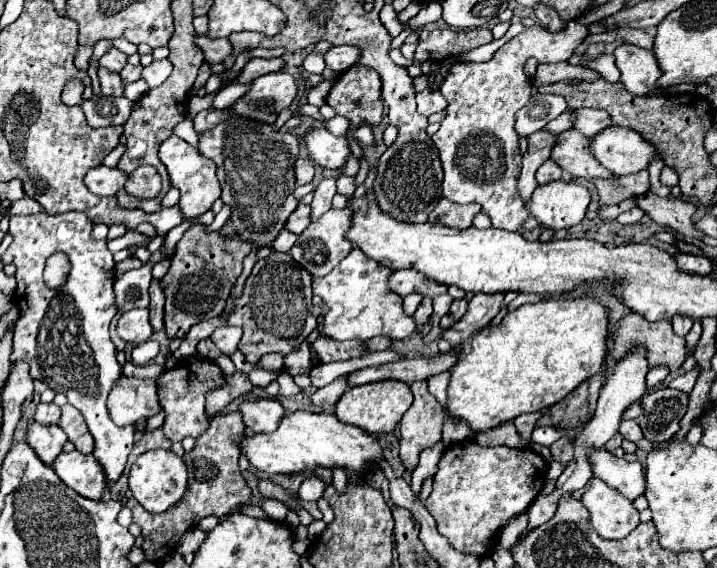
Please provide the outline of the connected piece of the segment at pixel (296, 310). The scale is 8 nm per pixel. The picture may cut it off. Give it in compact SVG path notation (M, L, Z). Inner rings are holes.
M274 252L272 256L260 260L254 264L254 272L246 280L246 290L242 298L238 300L234 312L228 320L212 318L208 322L200 322L192 326L188 336L182 340L180 348L174 352L176 360L190 358L196 352L196 344L204 338L210 338L210 334L220 326L240 326L244 330L244 336L240 340L240 352L246 356L246 360L256 366L264 354L276 352L282 356L288 356L290 352L298 350L300 344L310 336L310 332L318 326L318 318L312 314L312 276L298 264L290 254Z

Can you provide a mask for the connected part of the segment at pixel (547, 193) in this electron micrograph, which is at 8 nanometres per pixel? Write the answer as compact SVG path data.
M556 180L540 184L530 202L530 214L546 228L560 230L578 224L590 204L588 188L576 184L574 180Z

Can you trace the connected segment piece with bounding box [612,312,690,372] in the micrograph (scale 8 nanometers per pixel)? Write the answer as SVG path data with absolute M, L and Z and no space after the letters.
M630 312L630 314L626 314L624 318L620 318L620 320L616 322L616 328L614 328L612 336L614 336L614 352L612 352L612 358L614 358L614 360L624 358L636 344L644 344L644 346L648 348L650 368L656 366L656 364L668 364L668 366L670 366L670 372L676 372L676 370L684 364L684 360L690 356L690 352L688 352L688 348L686 348L686 340L684 340L682 336L676 336L676 334L674 334L670 320L648 322L642 314Z

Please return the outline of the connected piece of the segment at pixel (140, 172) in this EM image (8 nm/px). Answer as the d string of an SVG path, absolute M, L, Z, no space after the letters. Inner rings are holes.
M140 166L129 174L124 188L136 198L152 198L160 192L160 176L152 166Z

